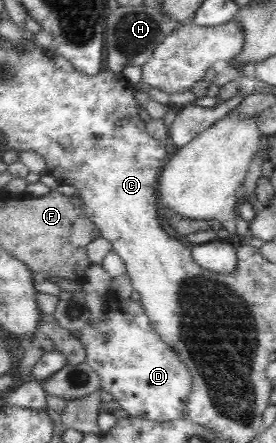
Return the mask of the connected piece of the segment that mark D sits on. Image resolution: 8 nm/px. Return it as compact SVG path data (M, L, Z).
M111 290L102 298L102 304L104 320L95 327L82 327L79 341L86 349L85 362L100 376L104 396L118 400L131 417L168 422L183 419L191 379L178 353L158 337L138 301L121 300Z

